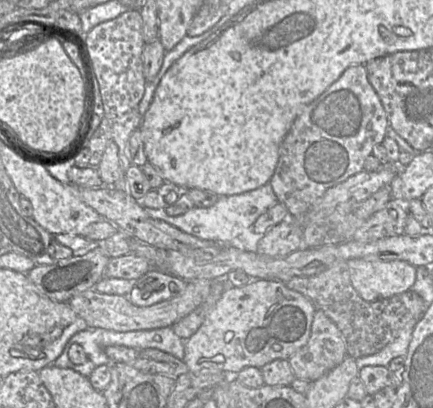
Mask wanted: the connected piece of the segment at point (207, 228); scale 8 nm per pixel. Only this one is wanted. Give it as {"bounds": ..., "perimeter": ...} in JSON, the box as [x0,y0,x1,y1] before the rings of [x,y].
{"bounds":[144,184,278,244],"perimeter":[[[267,184],[241,194],[220,196],[217,202],[210,207],[193,207],[185,214],[179,216],[167,215],[165,209],[144,208],[152,218],[162,220],[186,233],[204,240],[215,241],[221,244],[230,244],[234,239],[248,230],[259,216],[278,203],[278,199],[272,186]]]}

